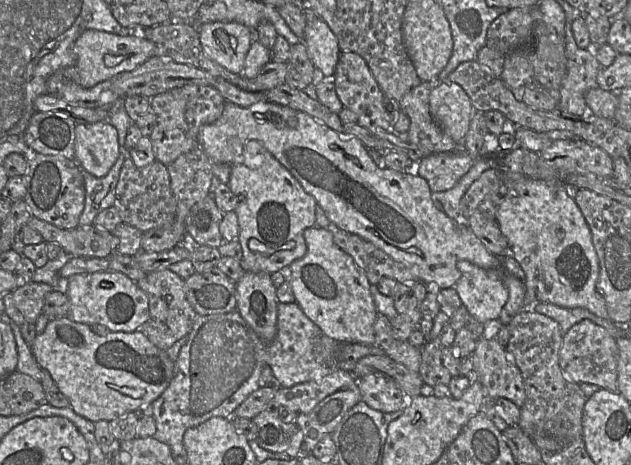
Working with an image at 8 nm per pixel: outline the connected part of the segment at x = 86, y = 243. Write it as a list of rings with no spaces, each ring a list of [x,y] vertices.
[[[32,217],[26,226],[38,232],[45,242],[58,244],[74,257],[109,258],[114,252],[113,234],[95,225],[66,230]]]

